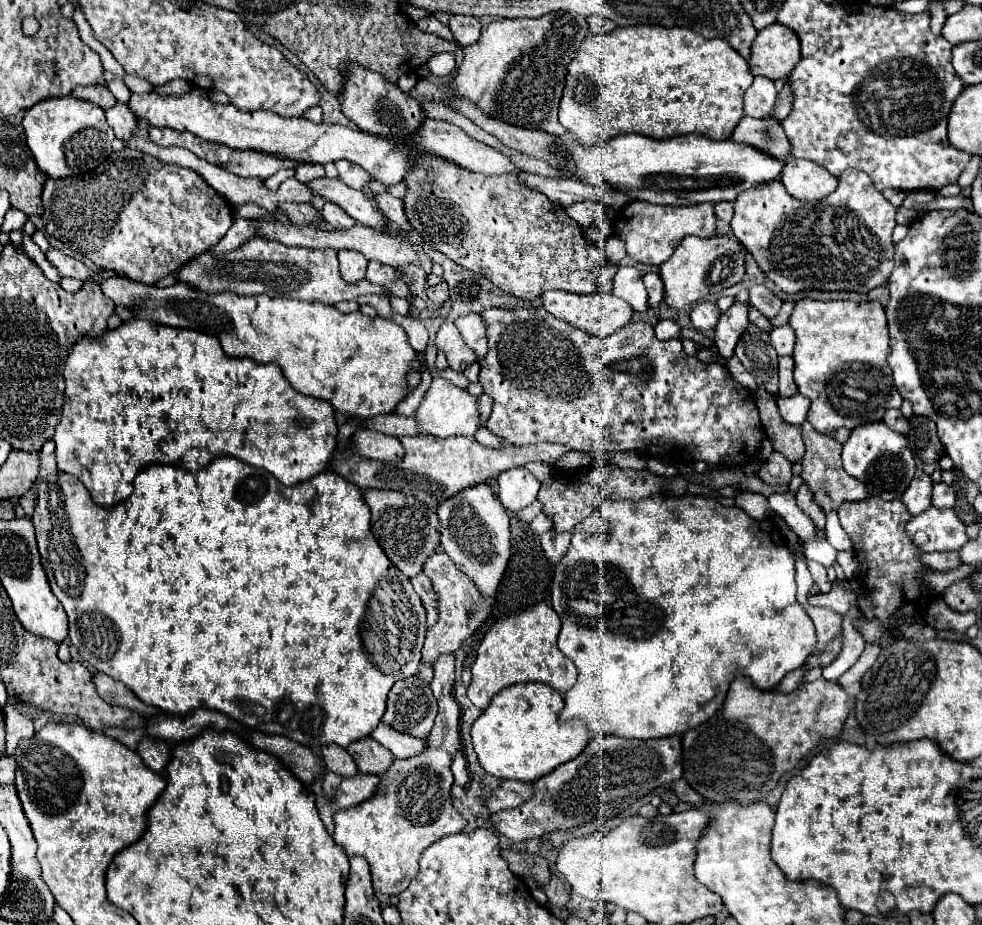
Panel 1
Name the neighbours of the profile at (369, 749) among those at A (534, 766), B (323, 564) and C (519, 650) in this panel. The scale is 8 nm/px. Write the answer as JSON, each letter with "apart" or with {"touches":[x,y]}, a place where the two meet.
{"A":"apart","B":{"touches":[358,739]},"C":"apart"}

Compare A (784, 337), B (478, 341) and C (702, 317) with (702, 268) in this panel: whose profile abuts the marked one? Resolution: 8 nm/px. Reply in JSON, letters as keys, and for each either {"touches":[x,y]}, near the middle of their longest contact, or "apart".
{"A":"apart","B":"apart","C":{"touches":[700,300]}}

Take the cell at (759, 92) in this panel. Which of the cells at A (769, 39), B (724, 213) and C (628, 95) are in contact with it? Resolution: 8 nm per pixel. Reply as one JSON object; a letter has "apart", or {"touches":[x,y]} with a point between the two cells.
{"A":{"touches":[765,76]},"B":"apart","C":{"touches":[744,94]}}

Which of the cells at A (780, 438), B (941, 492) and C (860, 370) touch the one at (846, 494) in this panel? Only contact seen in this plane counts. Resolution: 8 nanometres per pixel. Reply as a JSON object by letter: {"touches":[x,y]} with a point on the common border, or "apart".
{"A":{"touches":[803,442]},"B":"apart","C":{"touches":[817,429]}}

